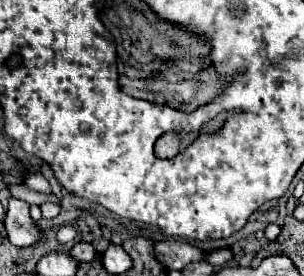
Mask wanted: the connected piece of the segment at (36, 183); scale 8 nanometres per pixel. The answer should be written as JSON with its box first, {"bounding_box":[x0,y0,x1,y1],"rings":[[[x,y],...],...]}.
{"bounding_box":[25,173,52,194],"rings":[[[32,173],[25,181],[26,185],[33,190],[44,194],[51,194],[52,189],[49,182],[40,174]]]}

